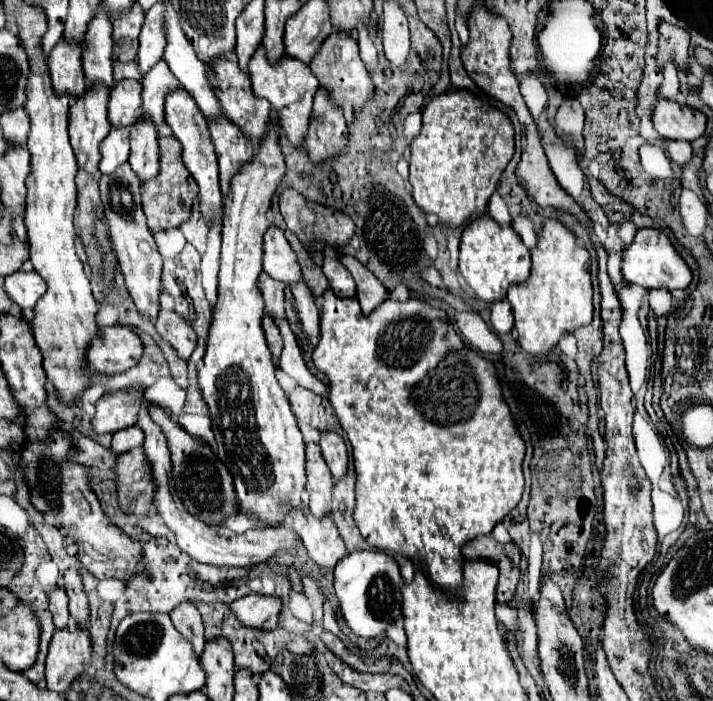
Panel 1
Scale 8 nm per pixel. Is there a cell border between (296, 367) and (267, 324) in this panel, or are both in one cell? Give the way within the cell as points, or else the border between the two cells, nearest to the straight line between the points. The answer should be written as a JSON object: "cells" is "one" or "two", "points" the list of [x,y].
{"cells":"two","points":[[275,319],[276,324],[280,329],[280,334],[282,335],[284,341],[284,347],[282,350],[282,355],[279,359],[278,366]]}

